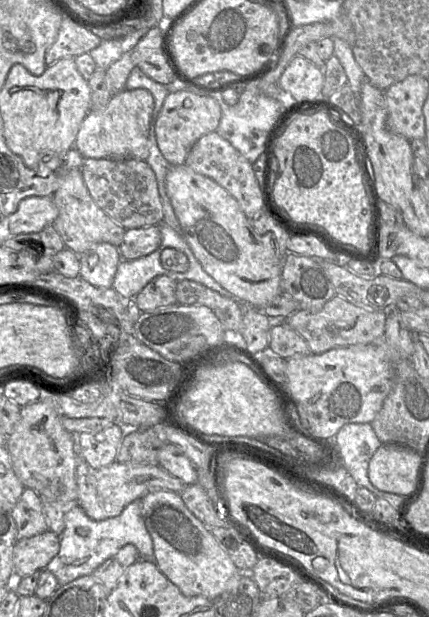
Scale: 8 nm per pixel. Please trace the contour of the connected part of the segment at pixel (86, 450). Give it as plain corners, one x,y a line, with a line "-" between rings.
115,423
99,432
71,433
76,445
76,456
93,469
106,467
116,461
116,455
126,428

